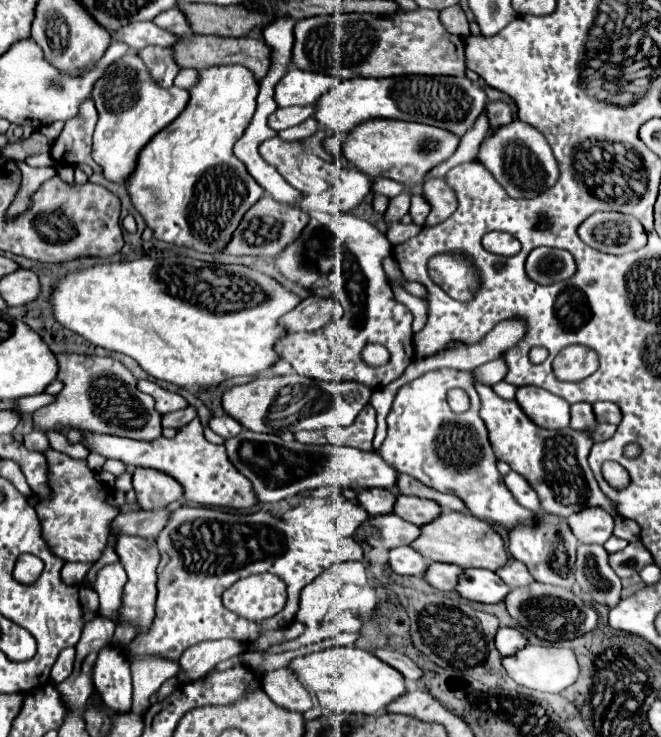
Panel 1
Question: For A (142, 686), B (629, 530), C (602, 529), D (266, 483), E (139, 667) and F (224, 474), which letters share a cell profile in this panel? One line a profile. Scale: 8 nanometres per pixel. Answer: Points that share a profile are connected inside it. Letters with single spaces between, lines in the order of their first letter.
A E
B
C
D
F

